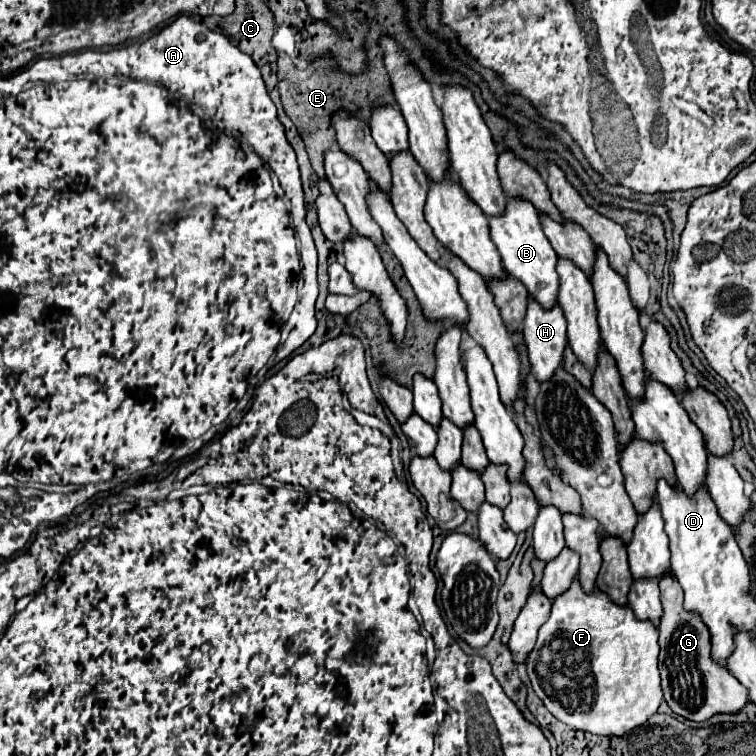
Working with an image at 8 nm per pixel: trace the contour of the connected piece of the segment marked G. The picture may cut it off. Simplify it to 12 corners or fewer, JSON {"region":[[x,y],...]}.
{"region":[[659,580],[665,702],[705,722],[739,714],[747,688],[711,660],[709,630]]}

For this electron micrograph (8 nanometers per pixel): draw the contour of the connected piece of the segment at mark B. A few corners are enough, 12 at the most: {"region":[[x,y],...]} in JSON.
{"region":[[521,198],[489,218],[509,276],[547,310],[557,254],[539,212]]}

